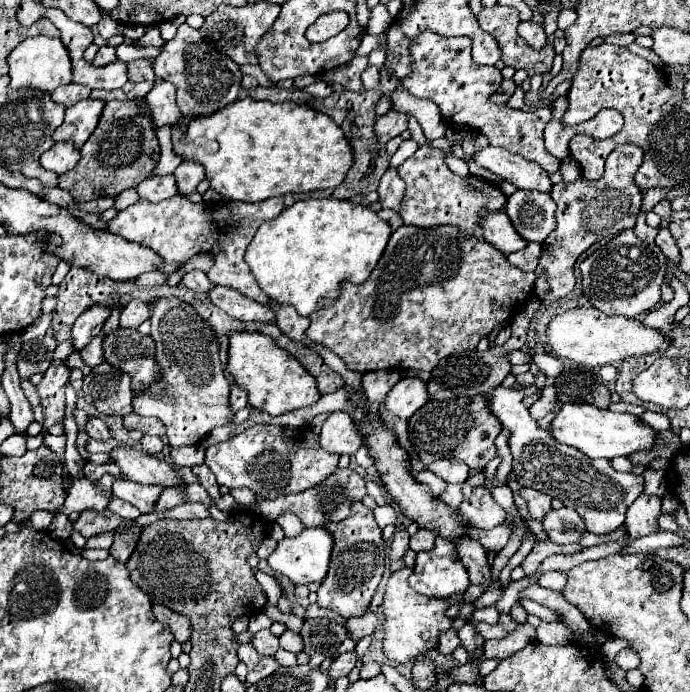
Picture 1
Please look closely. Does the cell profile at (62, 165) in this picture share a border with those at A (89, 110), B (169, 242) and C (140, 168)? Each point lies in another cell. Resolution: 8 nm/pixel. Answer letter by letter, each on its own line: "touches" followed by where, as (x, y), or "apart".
A: touches (67, 141)
B: apart
C: touches (74, 166)

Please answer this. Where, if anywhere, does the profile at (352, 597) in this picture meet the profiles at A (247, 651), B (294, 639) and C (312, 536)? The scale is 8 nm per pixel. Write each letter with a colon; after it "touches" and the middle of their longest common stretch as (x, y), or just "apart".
A: apart
B: apart
C: touches (331, 551)

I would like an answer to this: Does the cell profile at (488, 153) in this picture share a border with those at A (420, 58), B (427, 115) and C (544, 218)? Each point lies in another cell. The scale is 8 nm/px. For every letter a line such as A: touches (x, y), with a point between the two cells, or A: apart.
A: touches (521, 156)
B: apart
C: touches (533, 190)

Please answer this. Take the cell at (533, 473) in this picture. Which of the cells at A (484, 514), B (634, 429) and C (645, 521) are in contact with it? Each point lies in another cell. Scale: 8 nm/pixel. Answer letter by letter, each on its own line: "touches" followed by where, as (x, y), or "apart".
A: apart
B: touches (575, 447)
C: touches (628, 507)

